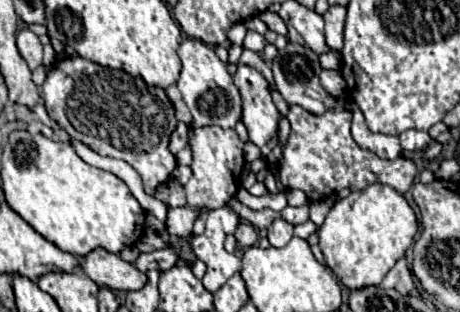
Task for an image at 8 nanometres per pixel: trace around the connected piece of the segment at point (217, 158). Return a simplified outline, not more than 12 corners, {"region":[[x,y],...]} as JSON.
{"region":[[234,129],[192,131],[190,207],[218,209],[238,191],[244,143]]}

